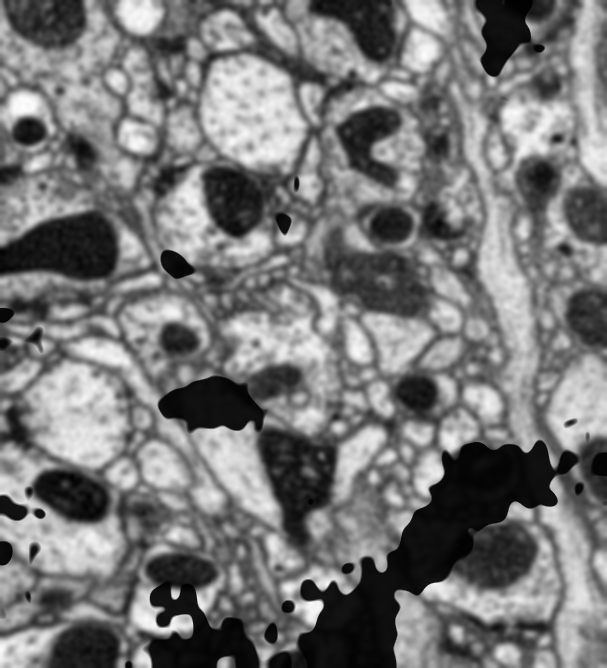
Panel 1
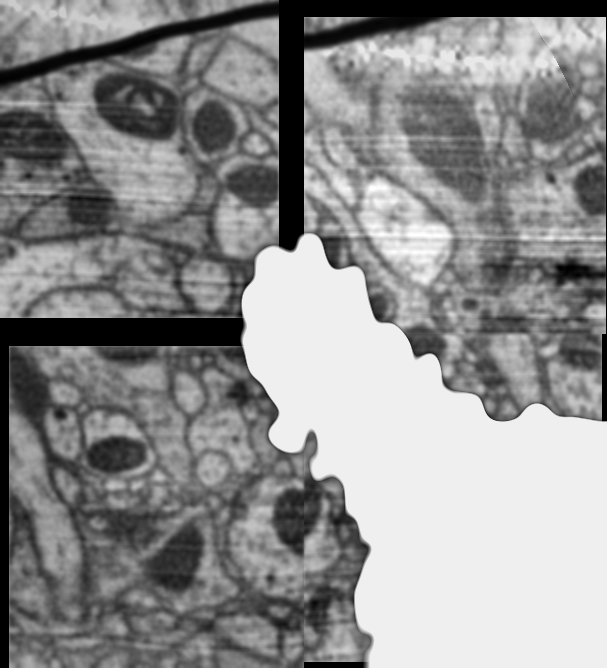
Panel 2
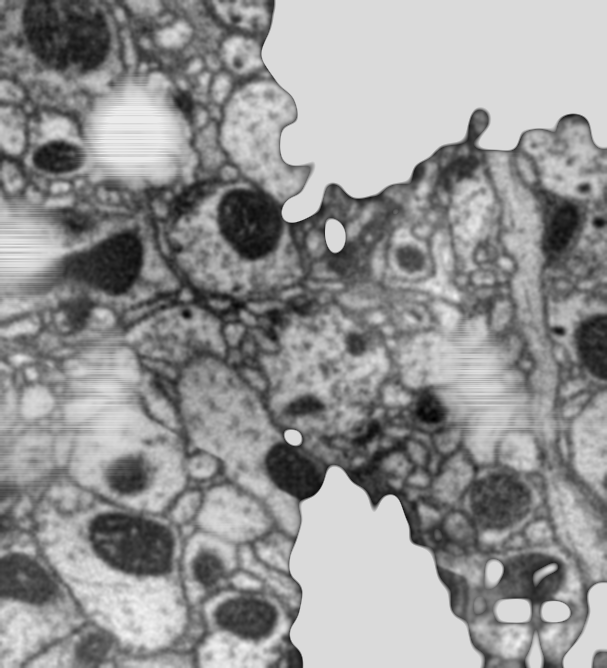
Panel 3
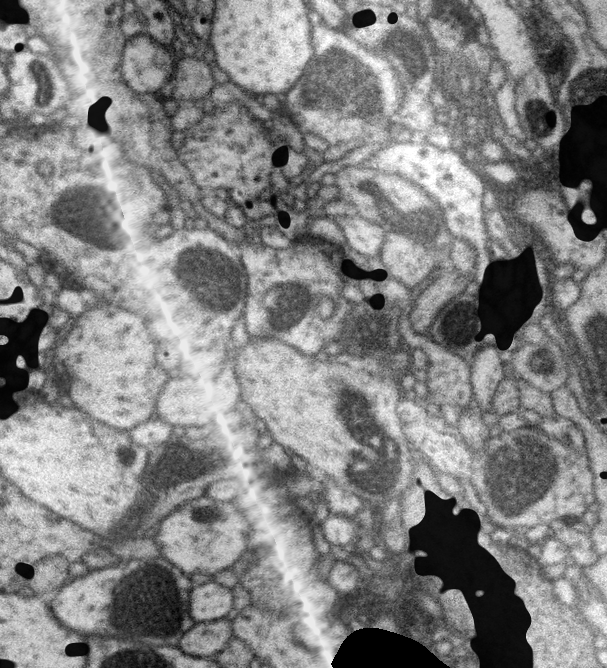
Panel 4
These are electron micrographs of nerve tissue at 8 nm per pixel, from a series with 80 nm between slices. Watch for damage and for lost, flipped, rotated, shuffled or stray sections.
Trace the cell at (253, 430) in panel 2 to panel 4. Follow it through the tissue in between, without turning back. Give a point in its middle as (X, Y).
(194, 79)

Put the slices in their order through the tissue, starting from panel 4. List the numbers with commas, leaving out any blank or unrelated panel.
4, 1, 3, 2

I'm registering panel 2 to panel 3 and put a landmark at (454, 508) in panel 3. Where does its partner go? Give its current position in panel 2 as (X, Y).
(512, 114)

